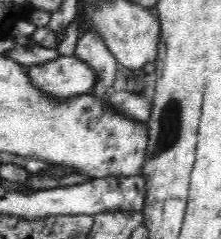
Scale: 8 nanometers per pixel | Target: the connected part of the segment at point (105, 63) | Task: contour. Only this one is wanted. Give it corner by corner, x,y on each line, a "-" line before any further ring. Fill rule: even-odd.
99,32
81,33
76,43
75,56
83,60
97,76
92,93
95,97
106,98
117,73
117,58
101,39

